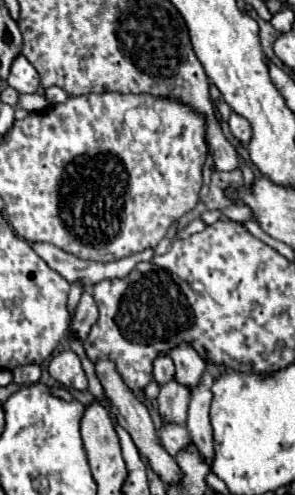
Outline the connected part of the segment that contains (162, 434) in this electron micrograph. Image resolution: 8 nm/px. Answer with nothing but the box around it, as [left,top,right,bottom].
[159,423,189,457]

